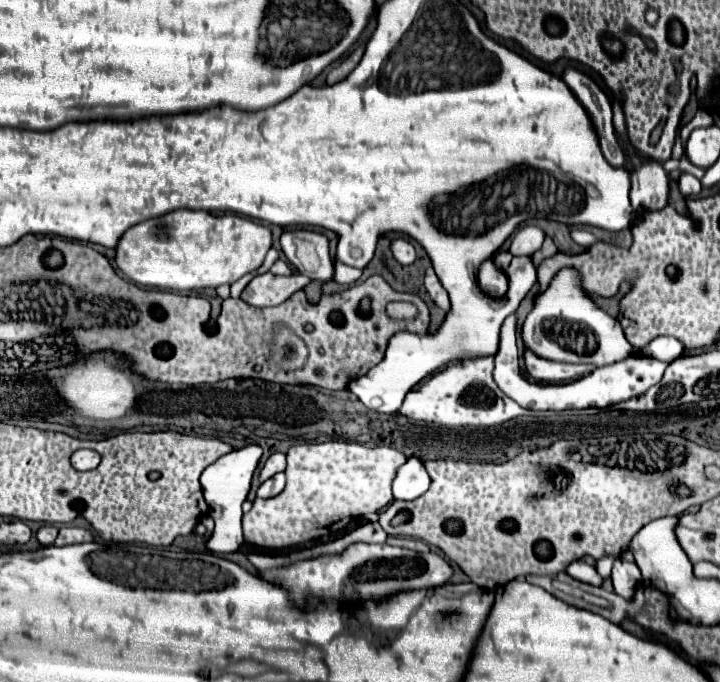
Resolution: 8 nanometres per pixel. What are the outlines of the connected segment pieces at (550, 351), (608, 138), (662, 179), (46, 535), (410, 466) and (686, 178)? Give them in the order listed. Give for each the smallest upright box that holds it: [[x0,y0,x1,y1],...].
[[521,268,683,368],[563,68,625,168],[631,160,669,212],[37,526,59,546],[393,458,431,500],[679,174,701,196]]

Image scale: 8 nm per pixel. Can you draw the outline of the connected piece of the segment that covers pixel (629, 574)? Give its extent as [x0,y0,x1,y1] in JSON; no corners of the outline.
[613,558,641,598]

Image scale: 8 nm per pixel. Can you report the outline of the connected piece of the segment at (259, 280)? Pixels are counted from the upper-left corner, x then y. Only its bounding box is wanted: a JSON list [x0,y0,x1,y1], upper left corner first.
[241,272,309,308]

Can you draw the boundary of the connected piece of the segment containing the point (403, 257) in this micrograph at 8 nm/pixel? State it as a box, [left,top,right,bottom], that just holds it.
[391,238,415,266]

